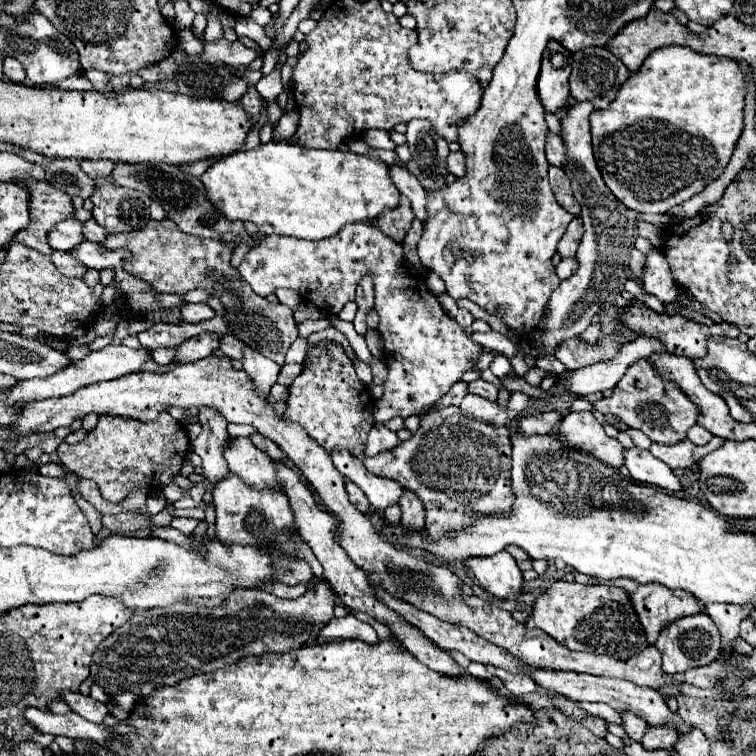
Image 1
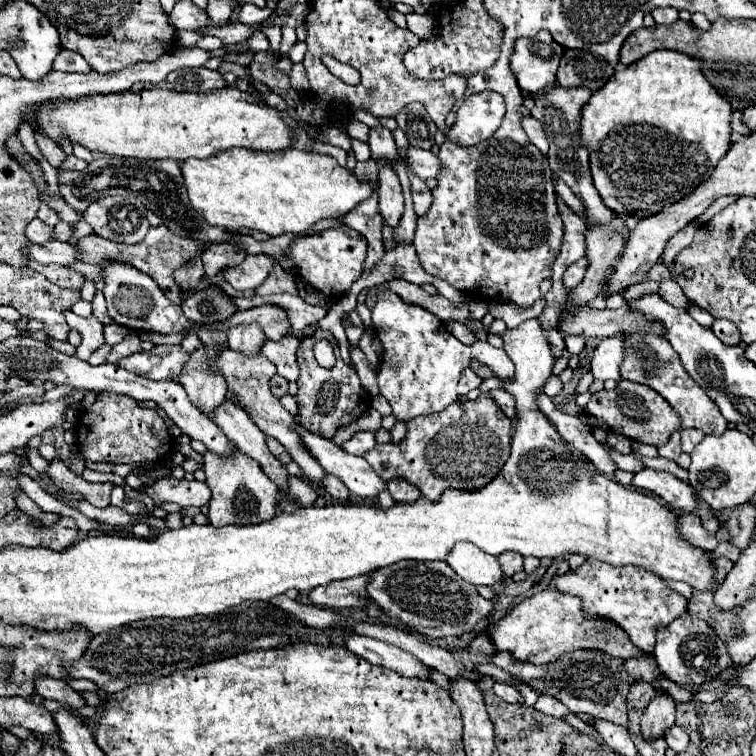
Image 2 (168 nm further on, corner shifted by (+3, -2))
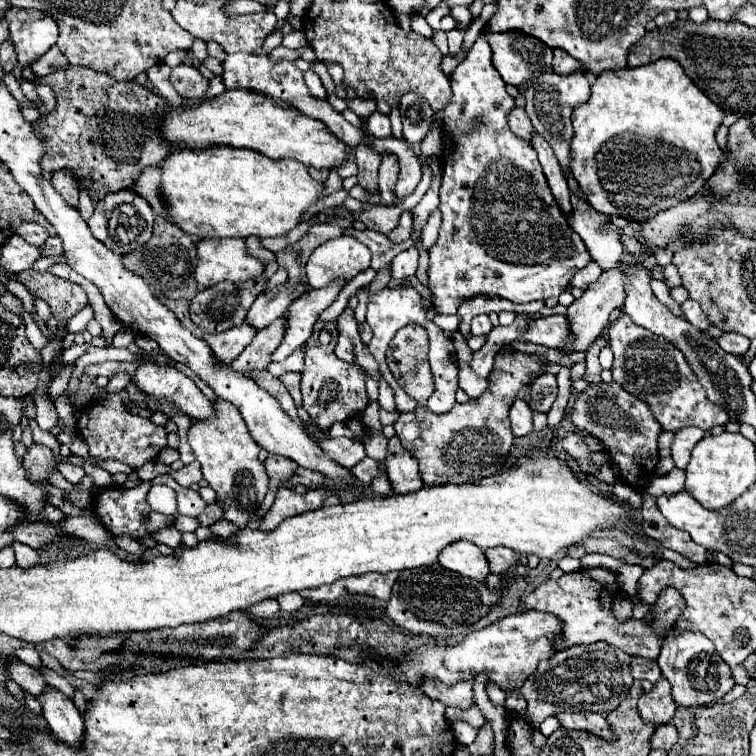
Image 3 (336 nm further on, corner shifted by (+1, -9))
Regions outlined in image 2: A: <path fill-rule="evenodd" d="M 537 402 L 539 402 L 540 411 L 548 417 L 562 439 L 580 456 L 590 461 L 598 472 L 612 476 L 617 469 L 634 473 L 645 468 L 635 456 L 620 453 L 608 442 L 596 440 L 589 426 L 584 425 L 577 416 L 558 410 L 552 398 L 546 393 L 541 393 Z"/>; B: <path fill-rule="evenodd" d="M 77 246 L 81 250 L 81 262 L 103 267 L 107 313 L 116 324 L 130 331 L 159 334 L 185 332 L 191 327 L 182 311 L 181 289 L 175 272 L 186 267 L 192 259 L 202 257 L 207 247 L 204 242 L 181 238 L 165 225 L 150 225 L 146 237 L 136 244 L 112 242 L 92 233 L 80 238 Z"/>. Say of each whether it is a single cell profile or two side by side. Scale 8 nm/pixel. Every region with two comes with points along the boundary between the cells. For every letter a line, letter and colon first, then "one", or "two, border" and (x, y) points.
A: two, border (601, 442), (601, 446), (613, 461), (616, 469)
B: two, border (102, 266), (111, 262), (132, 265), (146, 273), (171, 301), (180, 305)

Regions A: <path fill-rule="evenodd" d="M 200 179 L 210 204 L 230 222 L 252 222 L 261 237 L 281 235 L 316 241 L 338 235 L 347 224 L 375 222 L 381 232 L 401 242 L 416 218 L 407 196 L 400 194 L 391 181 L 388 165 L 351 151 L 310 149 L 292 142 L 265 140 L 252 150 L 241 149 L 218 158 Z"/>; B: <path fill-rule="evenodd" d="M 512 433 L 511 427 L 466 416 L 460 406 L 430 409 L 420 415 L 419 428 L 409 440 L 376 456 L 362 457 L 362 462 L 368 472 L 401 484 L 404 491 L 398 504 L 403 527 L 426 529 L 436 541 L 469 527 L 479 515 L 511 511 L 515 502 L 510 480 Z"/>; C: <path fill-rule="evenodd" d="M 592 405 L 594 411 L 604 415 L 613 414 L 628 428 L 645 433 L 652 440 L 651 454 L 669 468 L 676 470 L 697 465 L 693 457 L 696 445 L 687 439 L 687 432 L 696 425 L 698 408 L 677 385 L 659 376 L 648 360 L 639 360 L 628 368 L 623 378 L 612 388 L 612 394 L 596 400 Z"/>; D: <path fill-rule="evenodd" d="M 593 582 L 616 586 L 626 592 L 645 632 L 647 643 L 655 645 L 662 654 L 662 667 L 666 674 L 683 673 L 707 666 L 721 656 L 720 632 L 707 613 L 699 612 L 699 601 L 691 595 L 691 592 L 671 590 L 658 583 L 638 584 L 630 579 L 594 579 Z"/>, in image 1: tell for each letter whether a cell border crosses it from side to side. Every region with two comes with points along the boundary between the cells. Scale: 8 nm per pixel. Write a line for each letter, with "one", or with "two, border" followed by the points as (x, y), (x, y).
A: two, border (400, 194), (397, 205), (391, 210), (384, 211), (375, 221)
B: two, border (404, 490), (410, 489), (422, 502), (425, 511), (425, 528)
C: two, border (686, 439), (682, 439), (674, 444), (652, 443)
D: two, border (699, 613), (685, 615), (669, 623), (658, 633), (655, 644)

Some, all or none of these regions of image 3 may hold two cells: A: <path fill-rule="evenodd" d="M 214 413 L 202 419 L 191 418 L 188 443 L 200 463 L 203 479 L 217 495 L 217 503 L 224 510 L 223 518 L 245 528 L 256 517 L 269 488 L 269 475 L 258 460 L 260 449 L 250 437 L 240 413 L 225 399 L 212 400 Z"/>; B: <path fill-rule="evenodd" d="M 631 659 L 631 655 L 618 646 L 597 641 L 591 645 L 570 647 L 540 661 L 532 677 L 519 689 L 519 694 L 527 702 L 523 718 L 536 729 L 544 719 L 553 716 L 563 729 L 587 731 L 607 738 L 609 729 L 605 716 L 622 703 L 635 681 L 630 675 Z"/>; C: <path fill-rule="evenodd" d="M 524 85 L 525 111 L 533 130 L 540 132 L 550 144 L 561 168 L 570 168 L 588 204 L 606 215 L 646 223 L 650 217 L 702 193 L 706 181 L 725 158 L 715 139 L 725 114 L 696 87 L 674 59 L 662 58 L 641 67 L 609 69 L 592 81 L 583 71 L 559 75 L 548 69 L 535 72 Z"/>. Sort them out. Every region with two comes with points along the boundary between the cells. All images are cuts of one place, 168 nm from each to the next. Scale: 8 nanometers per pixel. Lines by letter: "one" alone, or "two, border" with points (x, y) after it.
A: one
B: two, border (552, 715), (567, 711), (591, 711), (599, 712), (604, 716)
C: two, border (592, 81), (589, 97), (571, 111), (570, 119), (573, 134), (569, 145), (570, 167)

